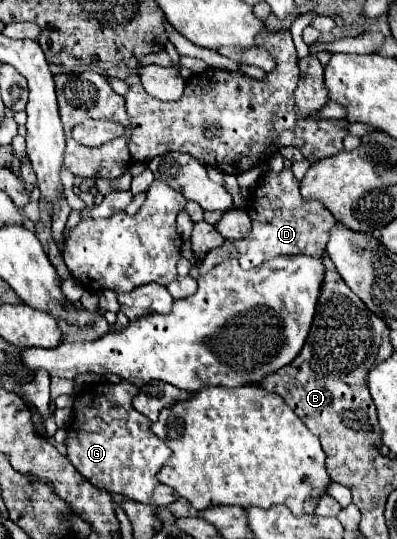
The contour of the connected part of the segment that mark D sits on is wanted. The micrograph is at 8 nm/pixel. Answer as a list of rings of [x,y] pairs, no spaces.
[[[284,169],[280,173],[268,171],[260,177],[252,195],[252,203],[248,207],[248,215],[252,217],[250,237],[240,241],[228,239],[222,247],[212,249],[212,253],[208,253],[208,257],[200,265],[202,275],[226,259],[238,259],[242,269],[252,269],[278,255],[322,257],[330,237],[330,229],[332,225],[336,225],[336,219],[332,217],[332,213],[326,211],[318,201],[306,203],[302,199],[300,183],[294,179],[290,169]]]

